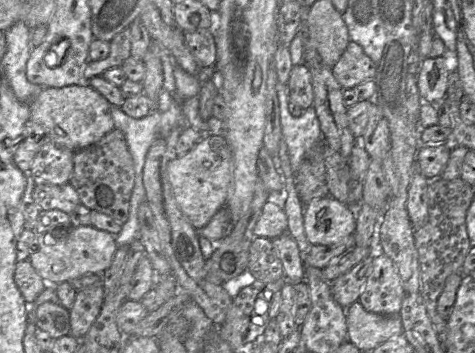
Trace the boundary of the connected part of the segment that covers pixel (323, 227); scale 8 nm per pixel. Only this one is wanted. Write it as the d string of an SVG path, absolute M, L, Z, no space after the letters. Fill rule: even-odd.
M330 196L304 205L304 231L311 245L329 246L353 235L356 219L354 209Z

